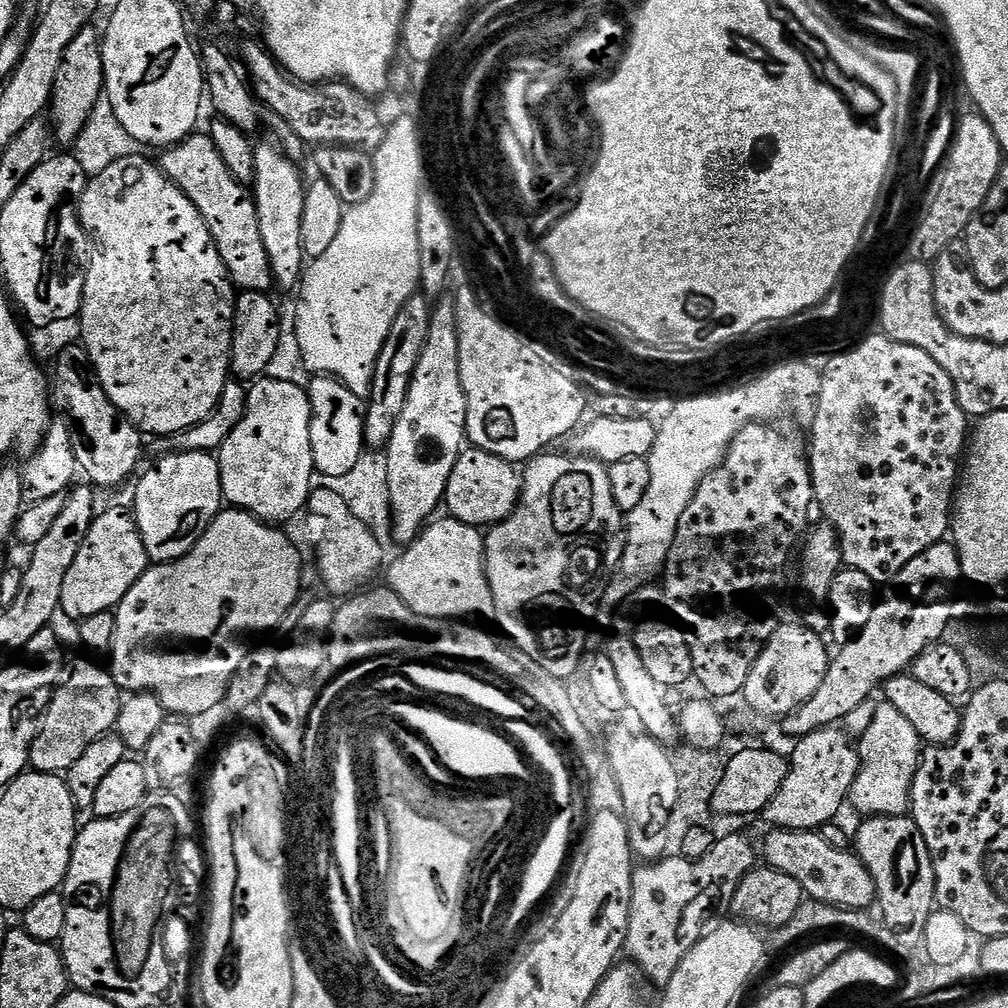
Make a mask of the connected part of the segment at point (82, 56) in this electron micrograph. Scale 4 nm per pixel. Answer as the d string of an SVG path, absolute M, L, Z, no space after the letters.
M95 27L83 28L66 46L66 54L58 66L58 78L52 87L52 103L50 105L51 127L54 129L54 140L66 146L72 146L86 126L87 119L90 118L94 104L100 95L104 94L104 67L102 66L102 54L100 45L102 36L99 31L95 32Z

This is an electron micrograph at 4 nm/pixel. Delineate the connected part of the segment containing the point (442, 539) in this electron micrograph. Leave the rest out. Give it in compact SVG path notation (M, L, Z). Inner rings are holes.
M451 518L433 519L424 531L403 549L404 552L392 564L386 584L396 592L406 607L436 619L473 618L472 616L495 617L494 594L488 585L484 569L484 536L481 529L472 528Z

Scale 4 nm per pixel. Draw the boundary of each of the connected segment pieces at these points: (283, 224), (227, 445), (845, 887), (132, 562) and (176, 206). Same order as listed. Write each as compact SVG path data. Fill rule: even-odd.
M271 143L268 144L255 147L255 182L252 185L252 197L258 210L258 224L262 240L270 257L273 281L278 288L282 287L286 289L286 292L290 292L299 285L306 262L305 254L301 250L302 210L305 209L306 184L300 178L302 174L299 168L288 160L283 151Z
M265 375L248 388L248 401L242 422L230 430L230 438L218 449L220 481L225 501L233 509L248 512L257 520L273 526L284 526L308 507L308 498L314 489L316 463L310 446L310 418L312 407L307 391L294 382L276 381Z
M772 828L768 830L768 833L764 836L762 860L767 867L778 870L782 874L790 874L790 878L794 878L794 882L798 882L798 886L802 886L804 895L808 900L829 904L840 910L841 908L864 910L860 908L868 908L871 904L873 907L877 903L874 878L870 874L870 870L866 870L866 866L860 861L860 857L856 855L855 851L835 849L834 846L830 846L830 843L820 836L819 831L791 832L785 828Z
M108 508L105 512L103 509L80 544L70 571L66 573L66 582L62 582L60 612L73 622L79 622L90 618L90 614L113 611L148 567L146 546L135 519L116 508Z
M137 154L120 158L102 170L96 176L89 179L84 192L80 195L78 205L80 225L84 227L87 239L96 248L96 257L89 259L84 273L84 297L78 317L80 324L79 339L84 349L90 354L90 362L96 371L98 382L102 382L102 390L118 406L118 410L139 432L145 437L157 436L163 438L172 436L175 432L181 432L192 428L195 424L201 424L208 416L211 416L220 407L220 399L230 379L232 366L232 325L236 319L236 298L234 285L222 258L218 254L218 246L214 246L212 236L208 233L206 222L202 214L198 214L198 206L182 194L182 190L173 180L164 173L159 163L150 161L144 154Z

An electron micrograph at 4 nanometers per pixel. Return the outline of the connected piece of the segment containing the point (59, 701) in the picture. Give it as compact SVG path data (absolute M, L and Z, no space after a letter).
M87 659L76 660L73 664L71 661L60 669L59 681L52 689L52 701L44 711L28 755L31 767L37 772L67 774L70 766L74 766L78 757L90 747L90 742L98 742L98 738L109 735L115 729L122 690L107 667L99 668L95 659Z

